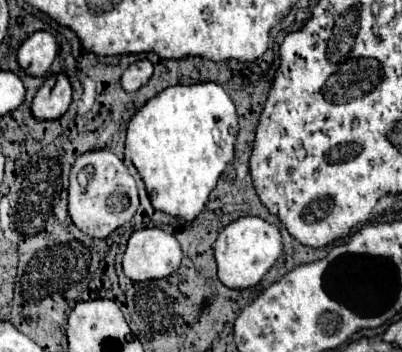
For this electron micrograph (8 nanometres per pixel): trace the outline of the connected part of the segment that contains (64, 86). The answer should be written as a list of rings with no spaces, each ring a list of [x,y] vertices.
[[[52,75],[44,81],[44,85],[38,89],[36,97],[32,99],[32,115],[38,121],[48,119],[60,119],[72,99],[72,87],[66,75]]]

